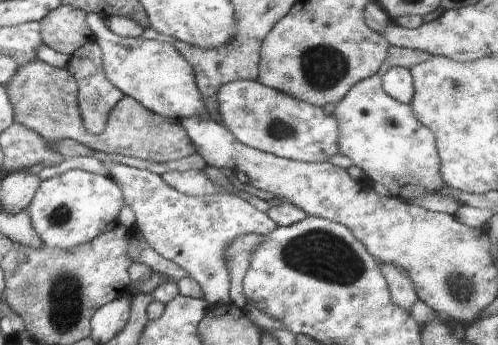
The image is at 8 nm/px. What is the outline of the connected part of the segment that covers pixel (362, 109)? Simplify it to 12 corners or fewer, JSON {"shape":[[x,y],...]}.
{"shape":[[377,71],[333,109],[338,153],[409,199],[446,185],[435,136]]}

